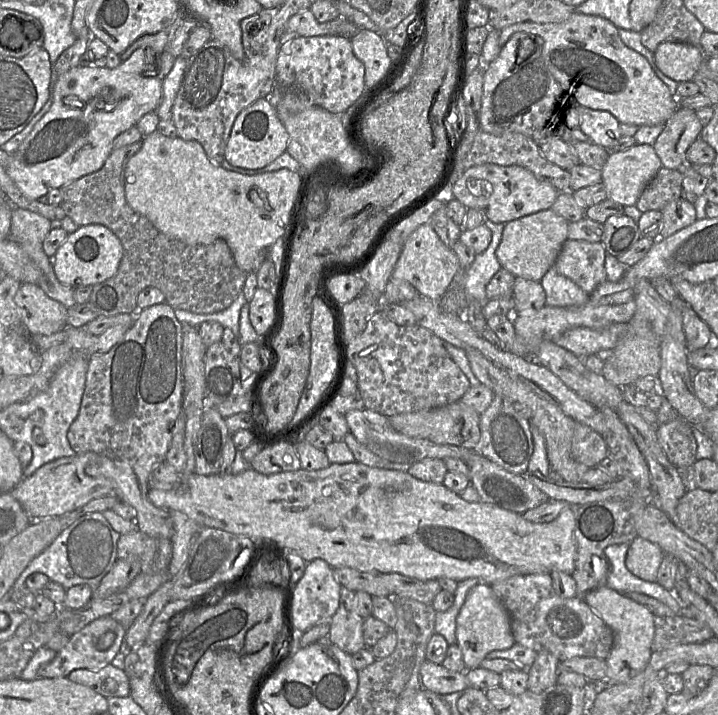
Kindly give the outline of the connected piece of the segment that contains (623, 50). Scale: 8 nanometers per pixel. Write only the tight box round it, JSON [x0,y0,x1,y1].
[500,10,677,127]

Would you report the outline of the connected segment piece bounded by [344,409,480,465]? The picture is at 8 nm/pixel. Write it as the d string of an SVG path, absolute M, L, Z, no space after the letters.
M350 410L344 415L344 418L348 424L349 432L353 434L358 442L381 459L391 463L412 465L425 458L444 459L447 457L466 462L474 454L480 454L477 448L469 449L462 446L435 444L426 439L406 436L390 425L388 417L371 410Z

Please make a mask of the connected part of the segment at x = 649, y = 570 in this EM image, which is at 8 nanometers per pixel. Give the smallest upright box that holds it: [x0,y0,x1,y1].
[625,537,665,583]

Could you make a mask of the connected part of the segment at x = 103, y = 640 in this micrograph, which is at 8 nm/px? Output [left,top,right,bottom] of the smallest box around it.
[40,616,127,678]

